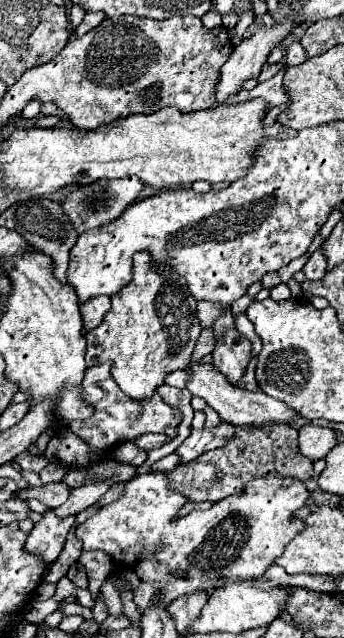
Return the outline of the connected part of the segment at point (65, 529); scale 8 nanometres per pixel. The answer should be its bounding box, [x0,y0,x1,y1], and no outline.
[23,509,75,565]

